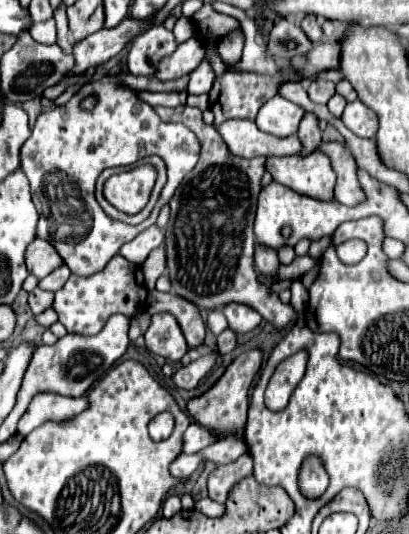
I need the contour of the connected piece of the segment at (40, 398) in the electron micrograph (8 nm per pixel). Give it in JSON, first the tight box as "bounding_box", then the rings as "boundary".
{"bounding_box":[17,394,85,436],"boundary":[[[37,394],[27,414],[20,418],[17,425],[17,433],[27,436],[35,428],[43,426],[45,422],[65,422],[69,418],[75,418],[85,410],[85,398],[65,398],[59,394]]]}

